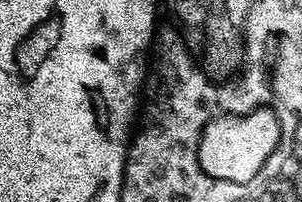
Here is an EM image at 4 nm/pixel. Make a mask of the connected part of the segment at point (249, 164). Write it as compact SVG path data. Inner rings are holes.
M259 106L244 115L215 115L202 129L198 149L200 166L214 179L230 180L233 184L246 186L253 179L253 175L264 169L280 142L280 136L278 115L267 106ZM230 128L233 128L234 134L230 134Z

